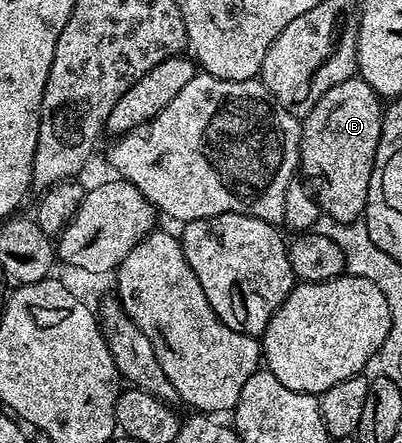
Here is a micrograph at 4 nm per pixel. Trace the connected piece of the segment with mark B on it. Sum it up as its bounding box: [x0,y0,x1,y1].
[299,76,384,222]

